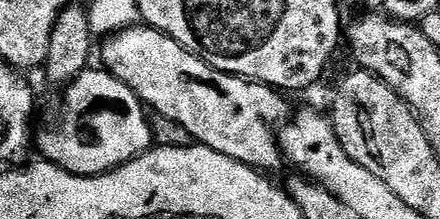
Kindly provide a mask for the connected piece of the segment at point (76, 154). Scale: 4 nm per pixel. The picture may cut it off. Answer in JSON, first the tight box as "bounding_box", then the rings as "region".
{"bounding_box":[35,70,155,176],"region":[[[86,70],[76,76],[72,84],[64,89],[65,97],[62,98],[61,105],[46,114],[41,129],[38,127],[35,132],[36,151],[38,148],[41,151],[38,153],[44,159],[76,176],[102,176],[105,172],[112,172],[114,168],[148,152],[155,144],[153,128],[145,117],[147,108],[141,99],[119,78],[115,78],[112,72],[93,71]]]}

